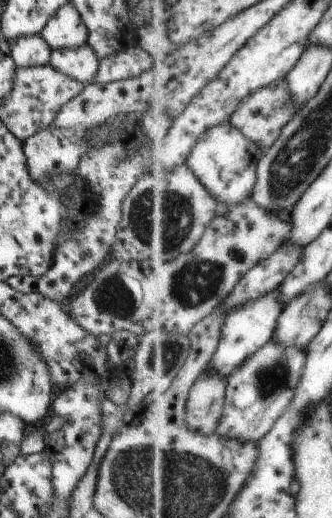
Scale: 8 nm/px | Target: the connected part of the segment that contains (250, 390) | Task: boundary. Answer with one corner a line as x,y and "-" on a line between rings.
274,337
266,348
258,351
254,358
235,372
228,379
225,416
218,429
218,437
256,443
264,439
296,397
304,376
308,353
308,347
288,348

